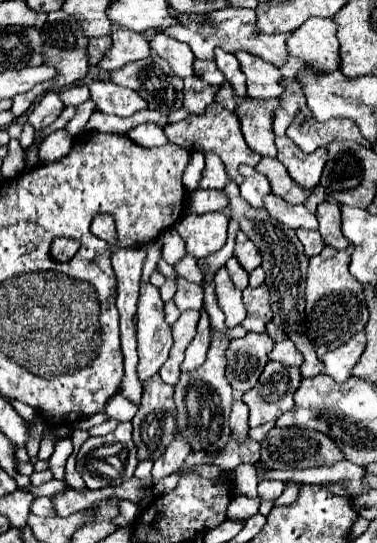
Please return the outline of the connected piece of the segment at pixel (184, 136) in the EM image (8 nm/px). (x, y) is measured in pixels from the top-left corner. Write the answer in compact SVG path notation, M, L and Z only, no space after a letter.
M210 103L210 105L206 107L204 115L190 115L190 117L186 117L186 119L174 123L174 125L166 125L166 127L164 127L164 133L166 133L166 137L168 137L170 143L180 145L180 147L184 147L184 149L190 151L190 153L192 153L192 151L200 151L200 153L210 151L210 153L216 153L216 155L222 159L228 177L230 177L234 183L238 183L238 185L242 183L242 175L238 173L238 167L240 167L242 163L254 167L254 165L262 159L260 153L254 153L254 151L246 145L246 141L244 141L244 137L242 137L242 131L240 131L238 117L236 117L232 111L228 111L228 109L224 109L222 105L218 105L218 103Z

